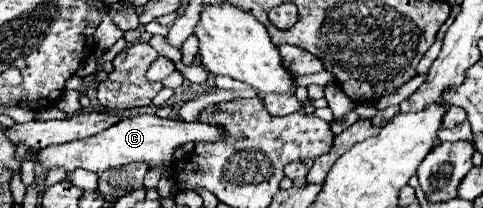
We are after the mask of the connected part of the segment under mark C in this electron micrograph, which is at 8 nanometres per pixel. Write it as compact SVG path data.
M141 114L133 118L123 118L115 126L83 140L67 142L67 144L55 144L51 148L43 148L43 152L37 152L37 160L43 166L43 170L65 170L67 174L83 168L89 172L103 172L107 168L115 168L129 162L147 162L149 166L155 164L171 164L173 152L177 146L185 142L217 142L223 140L223 130L217 126L209 126L203 122L183 122L183 120L171 120L171 118L159 118L151 114Z

